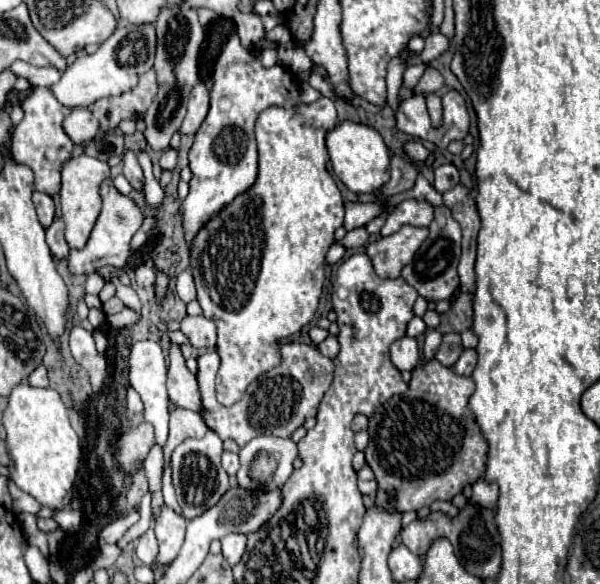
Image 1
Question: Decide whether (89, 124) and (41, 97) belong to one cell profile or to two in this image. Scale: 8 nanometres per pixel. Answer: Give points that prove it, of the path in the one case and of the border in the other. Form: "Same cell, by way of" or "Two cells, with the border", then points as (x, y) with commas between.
Two cells, with the border (73, 109), (64, 118), (63, 127), (64, 132), (68, 134), (70, 140), (72, 140), (77, 148)

